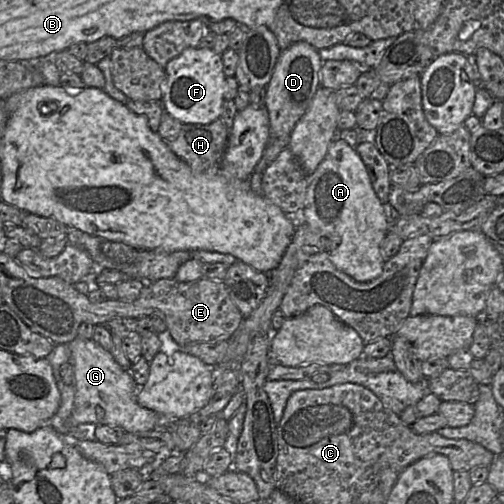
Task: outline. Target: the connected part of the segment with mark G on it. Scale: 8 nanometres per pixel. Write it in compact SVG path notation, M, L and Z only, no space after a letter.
M78 336L69 342L68 346L75 375L75 398L69 426L84 423L120 426L130 433L156 428L160 416L138 404L136 397L139 386L135 383L131 371L124 370L110 351L103 349L92 339Z

